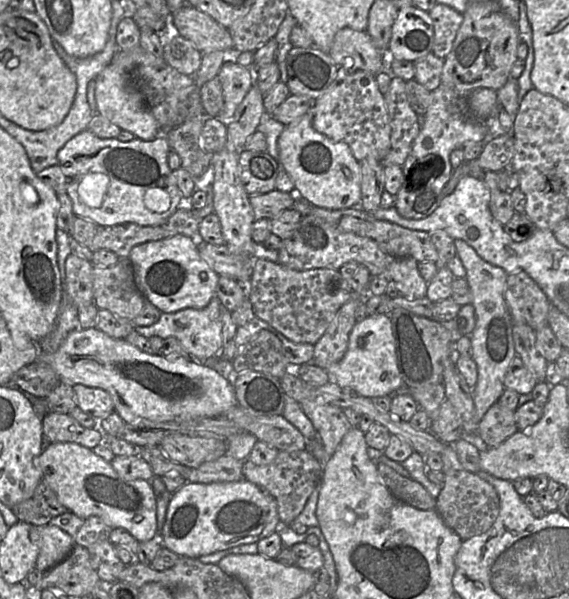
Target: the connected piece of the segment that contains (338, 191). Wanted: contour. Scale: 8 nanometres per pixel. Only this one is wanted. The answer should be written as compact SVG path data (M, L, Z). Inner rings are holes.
M313 112L285 126L278 138L279 163L289 174L295 188L311 204L342 210L361 204L361 166L345 142L334 141L313 127Z

